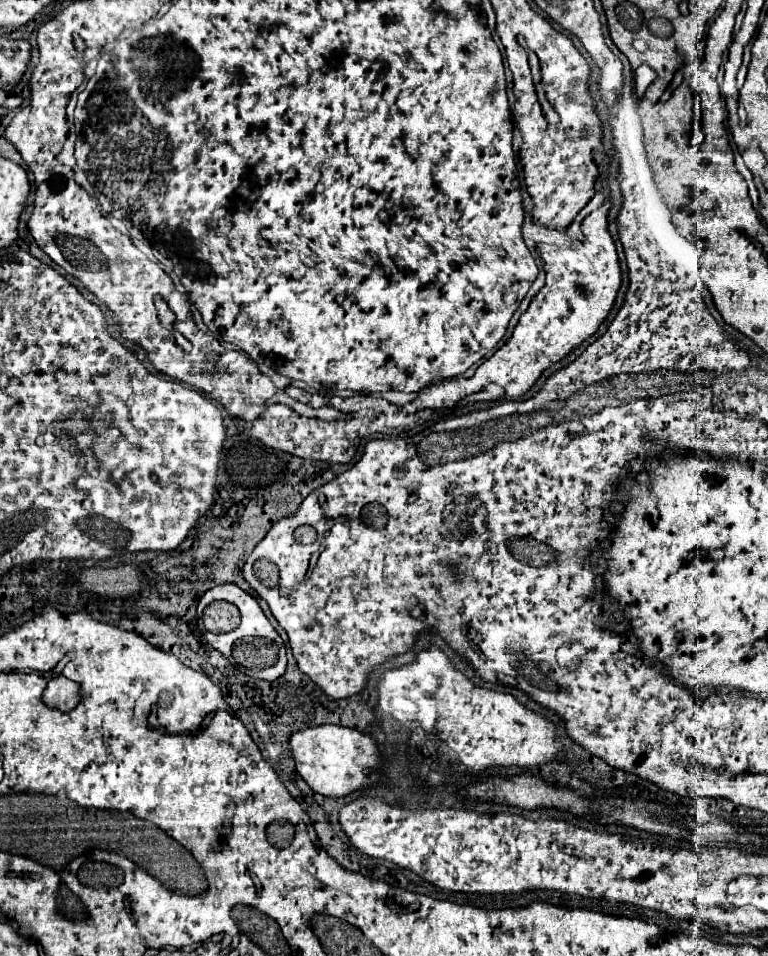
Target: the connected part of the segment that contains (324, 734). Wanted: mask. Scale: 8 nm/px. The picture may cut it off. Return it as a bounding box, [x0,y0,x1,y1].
[288,725,380,797]

